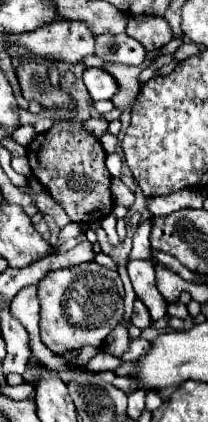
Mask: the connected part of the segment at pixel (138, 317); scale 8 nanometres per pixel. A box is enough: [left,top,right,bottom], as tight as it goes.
[132,300,152,330]

